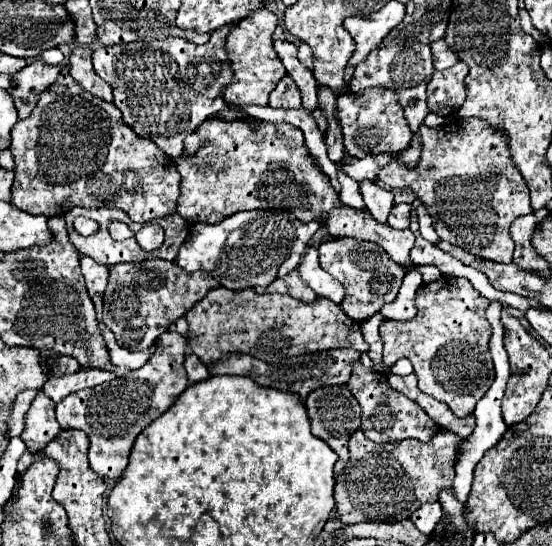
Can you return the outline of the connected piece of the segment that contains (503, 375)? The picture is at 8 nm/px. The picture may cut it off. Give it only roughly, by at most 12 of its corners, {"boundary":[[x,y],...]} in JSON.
{"boundary":[[490,303],[496,377],[474,409],[476,429],[462,445],[452,493],[466,503],[474,465],[508,429],[500,401],[510,379],[502,305]]}

